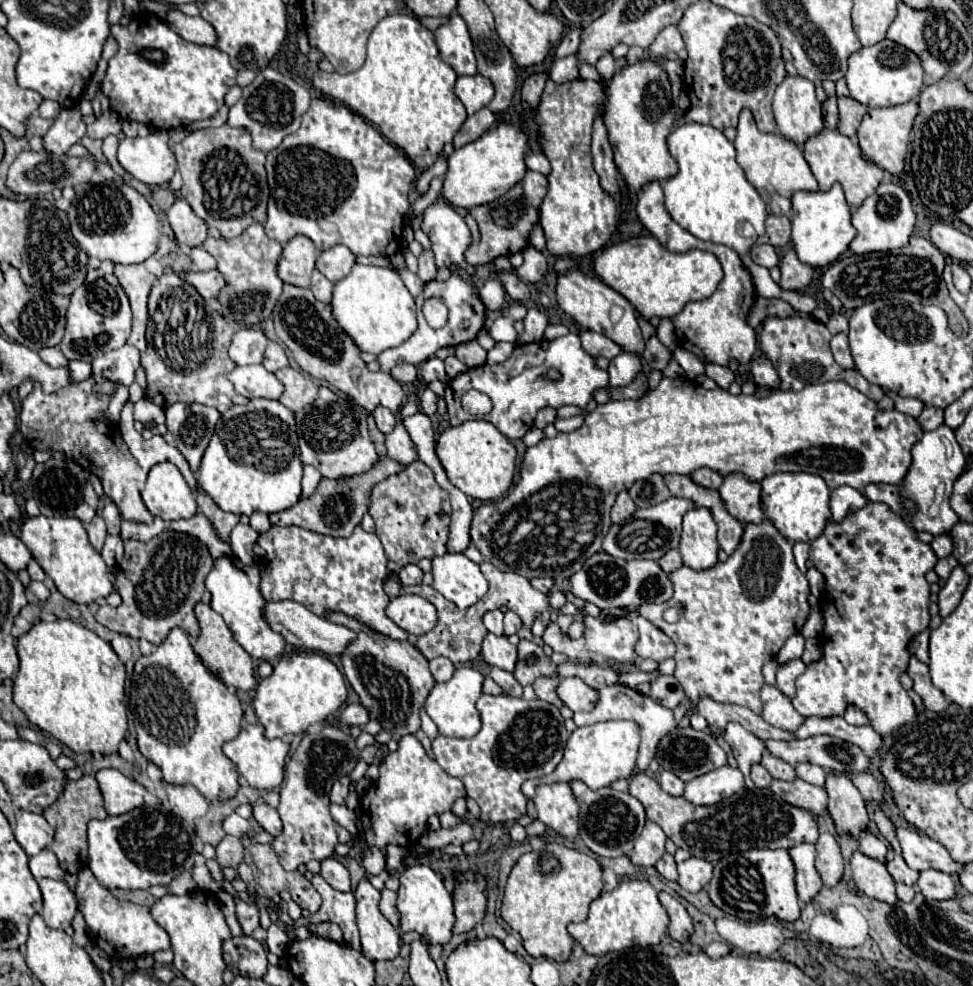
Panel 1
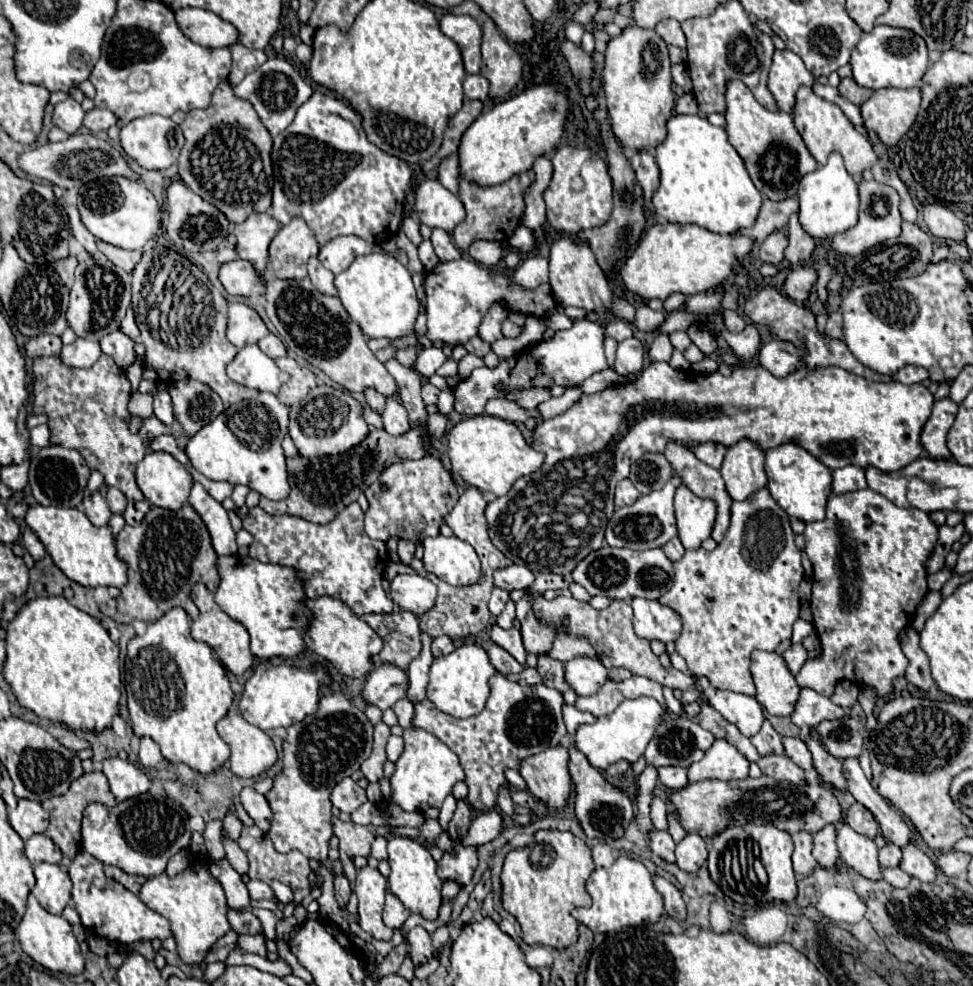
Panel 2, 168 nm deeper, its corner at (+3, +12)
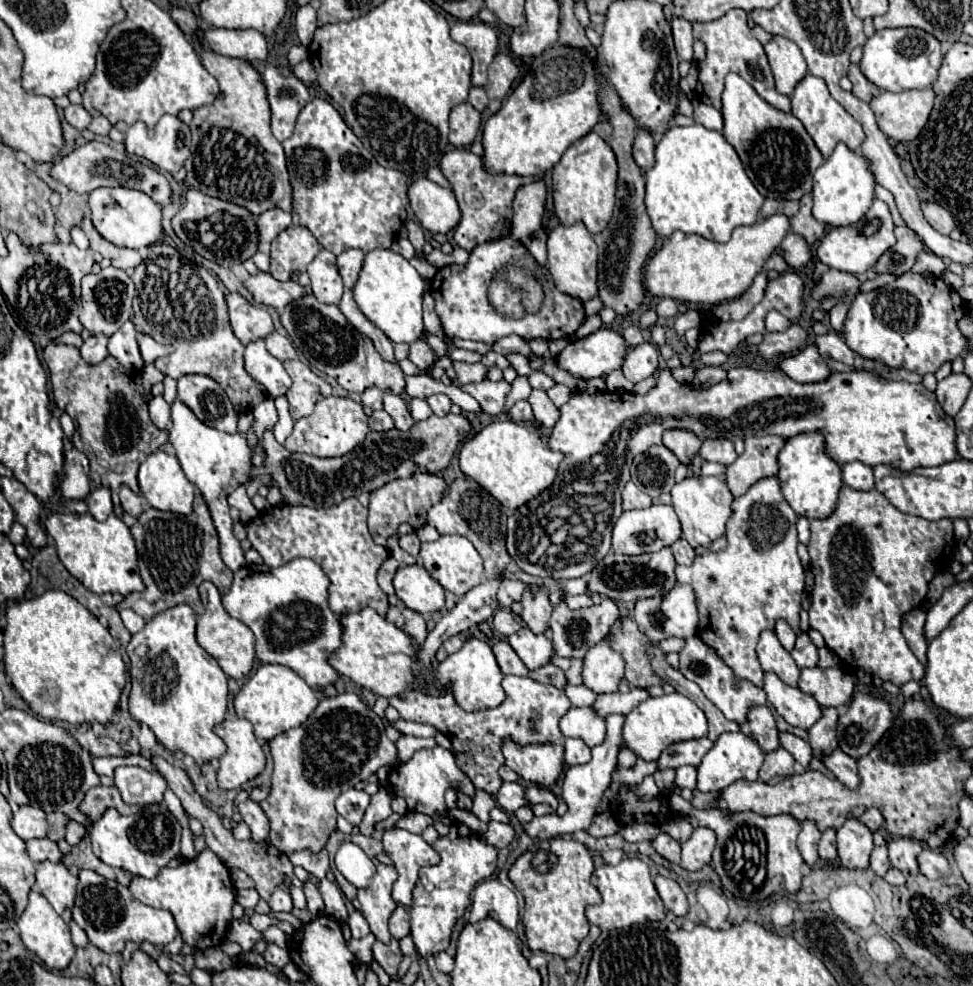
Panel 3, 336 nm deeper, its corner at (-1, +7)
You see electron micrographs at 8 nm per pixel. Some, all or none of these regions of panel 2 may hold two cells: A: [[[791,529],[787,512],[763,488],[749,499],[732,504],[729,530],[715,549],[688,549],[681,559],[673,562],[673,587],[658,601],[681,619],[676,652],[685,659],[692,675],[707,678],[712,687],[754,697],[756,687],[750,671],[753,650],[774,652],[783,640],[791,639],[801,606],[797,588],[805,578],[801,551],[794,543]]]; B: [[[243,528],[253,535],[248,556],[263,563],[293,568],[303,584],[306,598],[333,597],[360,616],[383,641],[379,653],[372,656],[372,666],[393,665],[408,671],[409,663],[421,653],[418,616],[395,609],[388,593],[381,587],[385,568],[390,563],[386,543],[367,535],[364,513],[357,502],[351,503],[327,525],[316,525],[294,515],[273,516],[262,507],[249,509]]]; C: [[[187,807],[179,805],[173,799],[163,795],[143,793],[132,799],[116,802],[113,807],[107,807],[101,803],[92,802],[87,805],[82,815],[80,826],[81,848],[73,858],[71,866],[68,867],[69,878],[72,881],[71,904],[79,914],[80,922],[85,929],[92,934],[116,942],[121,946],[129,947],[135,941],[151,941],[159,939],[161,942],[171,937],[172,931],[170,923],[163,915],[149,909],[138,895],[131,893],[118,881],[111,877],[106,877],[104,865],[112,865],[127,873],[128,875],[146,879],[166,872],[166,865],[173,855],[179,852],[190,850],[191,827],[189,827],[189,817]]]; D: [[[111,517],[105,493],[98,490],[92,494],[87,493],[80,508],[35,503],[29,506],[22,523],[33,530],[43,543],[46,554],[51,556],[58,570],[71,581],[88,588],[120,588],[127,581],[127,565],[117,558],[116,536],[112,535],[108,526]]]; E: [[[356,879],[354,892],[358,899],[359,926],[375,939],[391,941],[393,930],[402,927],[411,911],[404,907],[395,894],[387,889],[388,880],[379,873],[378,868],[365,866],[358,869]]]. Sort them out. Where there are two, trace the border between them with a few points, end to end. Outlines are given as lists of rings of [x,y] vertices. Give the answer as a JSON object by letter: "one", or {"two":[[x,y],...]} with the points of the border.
{"A":"one","B":{"two":[[395,609],[388,613],[364,613],[360,616]]},"C":{"two":[[81,848],[94,856],[103,865]]},"D":{"two":[[79,509],[93,524],[107,526]]},"E":{"two":[[387,889],[385,891],[381,918],[392,930]]}}

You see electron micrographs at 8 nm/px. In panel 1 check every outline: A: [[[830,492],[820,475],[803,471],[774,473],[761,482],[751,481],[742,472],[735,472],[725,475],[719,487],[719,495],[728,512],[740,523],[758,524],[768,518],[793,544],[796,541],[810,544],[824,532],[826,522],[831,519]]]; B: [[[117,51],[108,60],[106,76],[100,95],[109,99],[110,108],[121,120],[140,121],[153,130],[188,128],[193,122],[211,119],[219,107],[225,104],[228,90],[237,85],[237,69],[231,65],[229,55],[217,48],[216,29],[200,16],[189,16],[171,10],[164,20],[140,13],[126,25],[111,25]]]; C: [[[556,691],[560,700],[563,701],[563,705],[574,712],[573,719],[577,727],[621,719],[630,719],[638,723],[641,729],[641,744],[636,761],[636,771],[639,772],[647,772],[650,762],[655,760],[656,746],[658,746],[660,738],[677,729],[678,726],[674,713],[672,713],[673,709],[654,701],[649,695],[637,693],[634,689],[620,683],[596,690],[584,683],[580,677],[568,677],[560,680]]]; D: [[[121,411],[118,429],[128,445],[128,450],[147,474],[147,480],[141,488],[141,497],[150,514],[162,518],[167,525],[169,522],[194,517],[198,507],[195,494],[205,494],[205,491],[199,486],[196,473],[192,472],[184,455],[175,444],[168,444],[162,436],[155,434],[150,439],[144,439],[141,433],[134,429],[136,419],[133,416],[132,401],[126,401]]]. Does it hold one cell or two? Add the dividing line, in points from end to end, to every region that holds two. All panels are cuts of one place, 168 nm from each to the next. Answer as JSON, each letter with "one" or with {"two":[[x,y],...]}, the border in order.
{"A":{"two":[[761,482],[761,505],[766,517]]},"B":{"two":[[164,19],[184,39],[194,44],[216,47]]},"C":{"two":[[598,690],[597,701],[590,710],[574,712]]},"D":{"two":[[146,473],[157,462],[171,462],[194,494]]}}

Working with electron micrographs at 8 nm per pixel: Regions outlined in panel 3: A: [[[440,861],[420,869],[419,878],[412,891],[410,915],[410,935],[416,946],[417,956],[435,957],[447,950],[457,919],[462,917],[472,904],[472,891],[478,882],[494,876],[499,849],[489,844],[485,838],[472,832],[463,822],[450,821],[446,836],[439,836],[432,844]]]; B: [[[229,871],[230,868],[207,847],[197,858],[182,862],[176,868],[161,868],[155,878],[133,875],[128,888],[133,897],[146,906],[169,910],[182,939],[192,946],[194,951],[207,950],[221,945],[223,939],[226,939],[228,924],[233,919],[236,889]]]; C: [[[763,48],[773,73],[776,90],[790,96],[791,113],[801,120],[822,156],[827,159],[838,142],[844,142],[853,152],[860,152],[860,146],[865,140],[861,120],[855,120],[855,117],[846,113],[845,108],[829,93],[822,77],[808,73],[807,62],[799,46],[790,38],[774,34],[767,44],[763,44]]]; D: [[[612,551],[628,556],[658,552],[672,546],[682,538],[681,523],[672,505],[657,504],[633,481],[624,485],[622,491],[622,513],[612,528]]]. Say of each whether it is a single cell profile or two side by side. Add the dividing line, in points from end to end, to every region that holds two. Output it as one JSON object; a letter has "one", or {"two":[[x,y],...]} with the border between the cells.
{"A":"one","B":"one","C":{"two":[[808,73],[794,86],[791,95]]},"D":{"two":[[654,501],[647,507],[622,511]]}}

